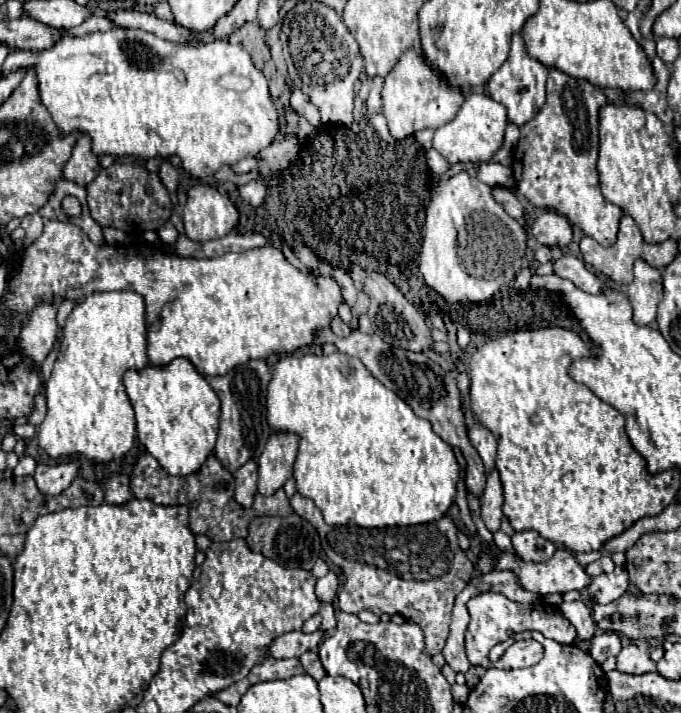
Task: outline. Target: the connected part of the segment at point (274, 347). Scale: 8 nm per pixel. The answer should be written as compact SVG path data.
M48 221L46 227L44 227L44 233L42 237L38 237L38 241L34 241L22 255L22 263L20 263L20 269L18 273L12 277L10 281L10 293L6 295L4 299L4 305L6 305L6 311L4 315L6 317L16 317L18 321L22 319L28 319L28 315L32 313L32 307L38 303L38 301L52 301L56 295L60 299L64 297L72 297L74 301L78 297L84 297L84 295L90 295L94 291L118 291L118 289L124 289L124 291L136 291L144 297L146 301L146 319L148 319L148 359L152 365L166 365L170 363L174 357L186 357L194 363L194 367L198 369L200 375L204 377L210 377L210 375L226 375L230 369L234 369L236 365L240 363L246 363L250 359L266 359L270 355L282 355L282 353L292 353L304 345L310 345L314 339L316 339L316 331L324 329L324 327L330 327L330 321L332 321L332 315L336 317L338 315L338 307L342 305L344 297L342 297L342 287L336 283L336 279L332 277L324 277L316 271L310 271L310 273L302 273L300 269L296 269L290 261L286 261L286 257L282 255L280 249L272 247L272 245L266 245L266 247L258 247L258 249L248 249L248 251L242 251L242 253L226 253L222 257L216 257L216 259L186 259L186 257L178 257L178 255L168 255L168 253L162 253L160 249L152 249L150 245L146 243L130 243L130 245L122 245L122 247L112 247L112 245L102 245L102 247L96 247L88 235L82 233L80 227L76 227L74 223L62 223L62 221Z

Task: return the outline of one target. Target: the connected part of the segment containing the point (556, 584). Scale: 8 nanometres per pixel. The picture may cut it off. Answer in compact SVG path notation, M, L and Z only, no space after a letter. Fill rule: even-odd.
M558 549L548 563L532 563L518 559L512 553L500 553L496 567L514 571L520 579L520 585L538 595L568 593L572 589L580 591L592 583L592 577L586 573L586 569L578 565L576 557L566 549Z

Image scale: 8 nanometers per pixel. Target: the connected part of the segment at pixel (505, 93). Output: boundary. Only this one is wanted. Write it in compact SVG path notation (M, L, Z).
M516 33L512 37L512 47L510 47L510 55L508 55L506 63L488 81L488 91L490 91L490 97L494 101L502 103L508 109L508 121L512 121L516 125L524 125L544 105L544 99L546 99L546 89L544 89L546 87L546 79L548 79L548 67L542 65L538 59L532 59L526 53L522 33Z

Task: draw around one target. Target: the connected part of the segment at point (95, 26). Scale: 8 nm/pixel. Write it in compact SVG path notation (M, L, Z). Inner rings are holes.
M92 15L90 19L86 19L82 25L78 25L78 27L74 27L74 29L68 29L66 33L68 35L76 35L76 37L80 37L80 35L88 35L88 33L94 33L94 31L110 31L110 29L114 29L116 25L106 17L106 15Z

